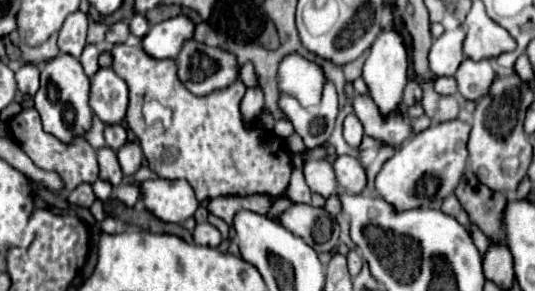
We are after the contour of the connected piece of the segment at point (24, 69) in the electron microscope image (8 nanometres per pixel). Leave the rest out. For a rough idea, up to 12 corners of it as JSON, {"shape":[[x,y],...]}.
{"shape":[[22,65],[16,85],[24,95],[38,91],[38,67]]}

